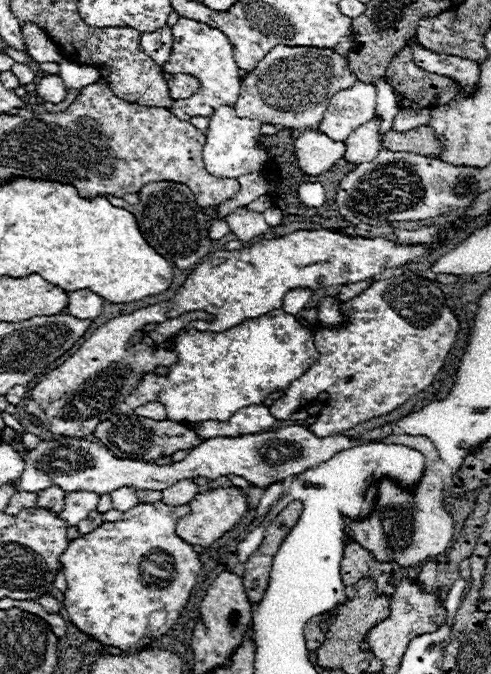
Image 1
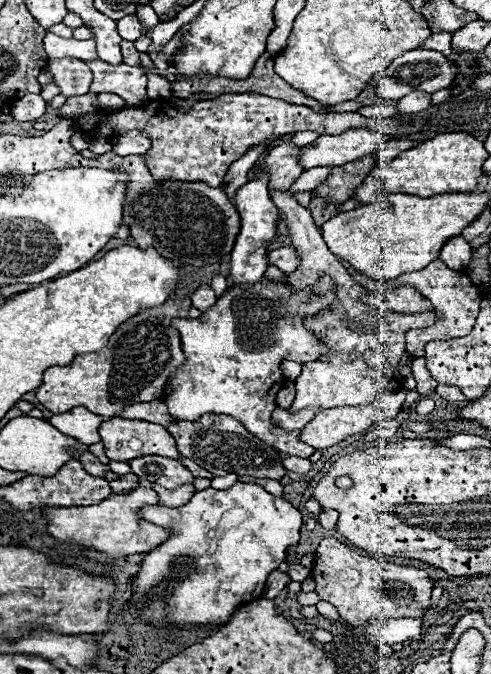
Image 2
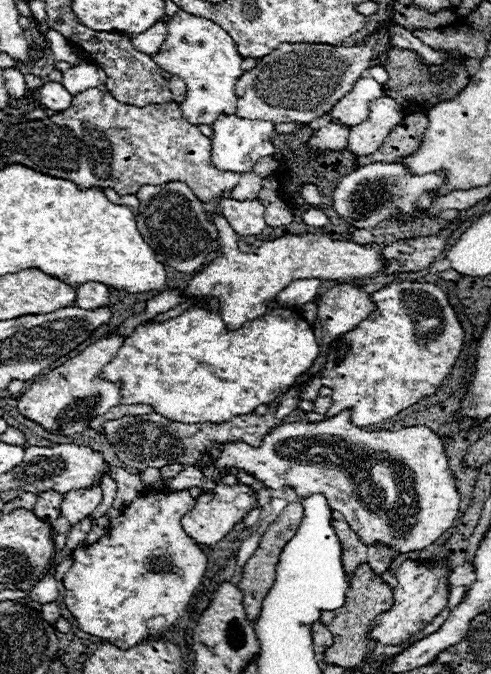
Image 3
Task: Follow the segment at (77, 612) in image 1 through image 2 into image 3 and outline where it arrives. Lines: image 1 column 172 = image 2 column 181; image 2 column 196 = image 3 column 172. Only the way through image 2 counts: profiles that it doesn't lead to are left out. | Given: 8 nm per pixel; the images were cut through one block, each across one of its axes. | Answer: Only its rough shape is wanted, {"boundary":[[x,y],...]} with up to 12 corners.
{"boundary":[[188,490],[140,494],[74,550],[64,602],[122,650],[164,633],[208,558]]}

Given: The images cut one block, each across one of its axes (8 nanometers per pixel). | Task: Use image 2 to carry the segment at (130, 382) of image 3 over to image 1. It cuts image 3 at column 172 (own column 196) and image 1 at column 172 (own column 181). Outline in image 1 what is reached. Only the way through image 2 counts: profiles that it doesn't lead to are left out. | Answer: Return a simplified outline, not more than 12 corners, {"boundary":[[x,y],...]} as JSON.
{"boundary":[[282,308],[226,332],[180,332],[168,376],[126,398],[176,422],[228,420],[316,360],[310,328]]}

